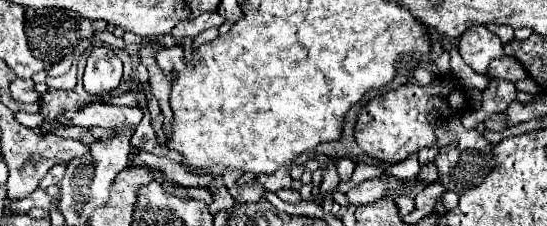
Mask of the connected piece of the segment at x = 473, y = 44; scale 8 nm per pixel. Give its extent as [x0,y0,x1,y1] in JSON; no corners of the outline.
[459,26,503,74]

